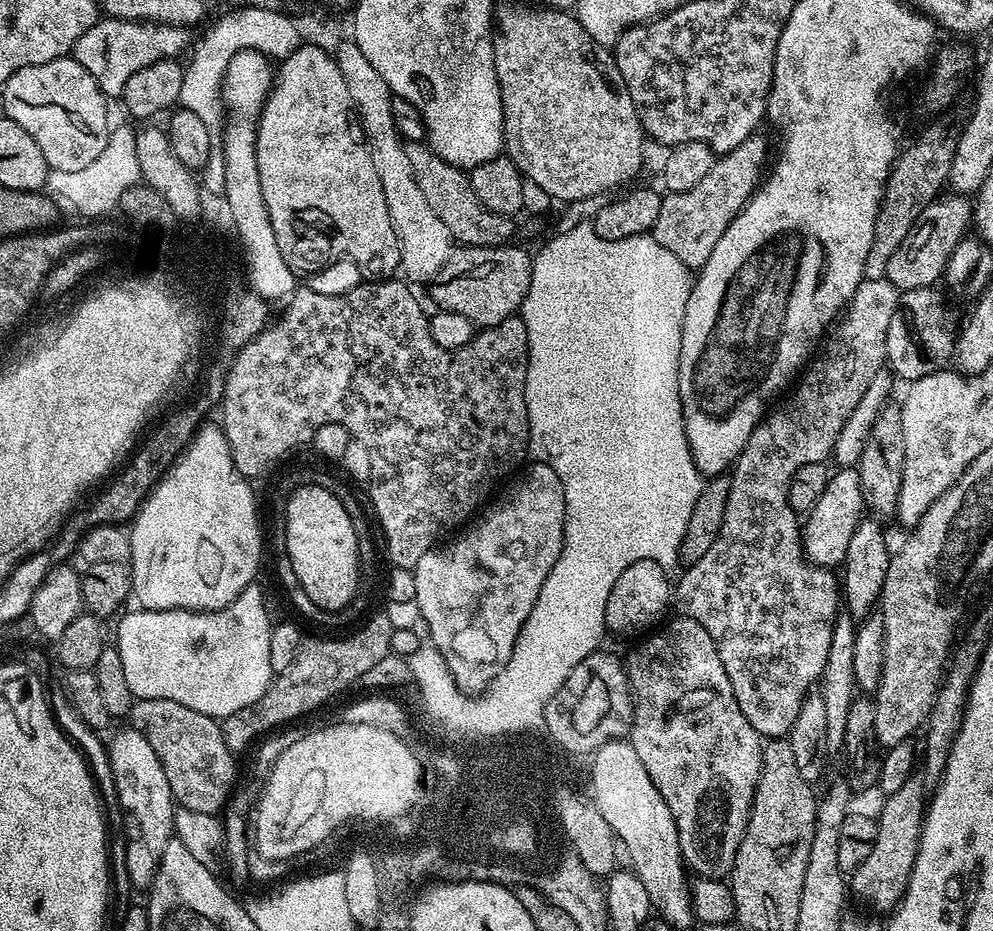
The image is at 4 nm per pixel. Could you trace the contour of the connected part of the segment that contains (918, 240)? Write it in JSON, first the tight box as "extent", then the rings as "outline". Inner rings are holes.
{"extent":[884,194,974,292],"outline":[[[944,194],[932,201],[916,219],[916,225],[902,238],[902,246],[894,250],[890,262],[886,262],[884,279],[901,292],[932,288],[943,277],[946,266],[959,246],[960,241],[969,235],[968,223],[974,220],[974,204],[964,194]]]}

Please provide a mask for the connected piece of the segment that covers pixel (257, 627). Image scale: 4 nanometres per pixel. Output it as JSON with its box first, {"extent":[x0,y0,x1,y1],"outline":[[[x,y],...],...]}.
{"extent":[115,583,274,718],"outline":[[[259,583],[249,584],[234,602],[217,612],[187,612],[174,610],[135,610],[128,612],[116,628],[115,647],[120,649],[122,666],[126,669],[126,682],[130,682],[133,697],[144,699],[170,699],[198,710],[213,718],[223,718],[258,702],[274,679],[270,666],[270,634],[273,621],[268,621],[268,608],[264,605],[264,592]]]}

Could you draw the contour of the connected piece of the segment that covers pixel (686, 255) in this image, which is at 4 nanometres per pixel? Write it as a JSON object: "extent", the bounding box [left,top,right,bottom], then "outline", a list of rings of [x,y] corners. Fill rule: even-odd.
{"extent":[651,134,768,270],"outline":[[[754,134],[736,146],[734,150],[723,153],[710,166],[710,171],[694,186],[694,190],[685,192],[668,192],[662,199],[662,210],[658,210],[658,222],[654,222],[651,237],[674,258],[683,262],[689,270],[699,270],[714,254],[718,238],[726,234],[730,222],[742,212],[752,195],[762,183],[760,171],[764,168],[764,159],[768,156],[768,144]]]}

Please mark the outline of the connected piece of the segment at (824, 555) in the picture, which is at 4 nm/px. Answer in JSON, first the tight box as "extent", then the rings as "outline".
{"extent":[802,467,865,570],"outline":[[[855,467],[844,468],[841,472],[833,471],[829,475],[826,490],[822,490],[822,498],[818,498],[818,506],[814,506],[814,510],[807,513],[802,524],[805,556],[812,563],[829,570],[843,565],[846,549],[850,546],[850,537],[860,525],[865,508],[859,471]]]}

